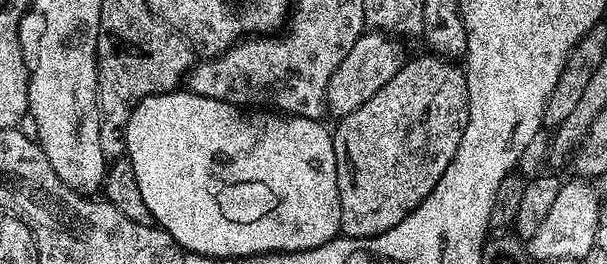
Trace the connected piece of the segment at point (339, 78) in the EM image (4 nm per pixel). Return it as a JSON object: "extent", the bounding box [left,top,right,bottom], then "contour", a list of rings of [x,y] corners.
{"extent":[324,30,406,118],"contour":[[[375,30],[365,31],[358,42],[354,42],[350,54],[342,58],[342,66],[338,66],[330,78],[324,95],[327,111],[333,112],[336,118],[343,118],[358,110],[362,102],[370,102],[370,98],[374,98],[374,94],[378,94],[378,90],[382,90],[382,86],[386,86],[386,82],[390,82],[390,78],[394,78],[394,74],[404,67],[406,55],[400,44],[403,43],[397,37]]]}

